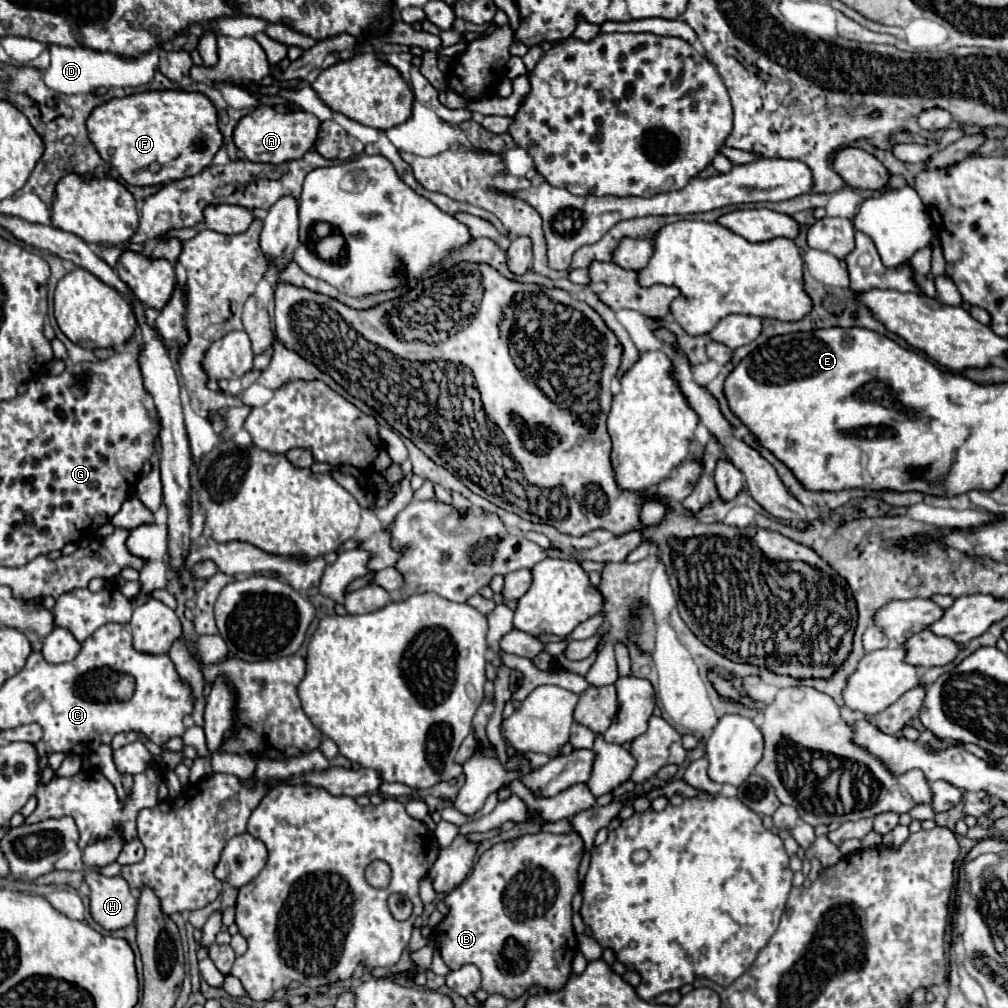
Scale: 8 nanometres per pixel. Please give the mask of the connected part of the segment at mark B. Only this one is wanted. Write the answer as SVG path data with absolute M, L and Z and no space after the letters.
M538 832L498 842L486 850L468 878L444 896L448 914L432 930L444 964L450 970L474 964L482 974L482 988L488 994L502 994L508 1000L524 996L532 986L540 986L548 992L562 990L570 980L570 964L578 950L576 934L572 930L572 896L578 890L576 876L582 854L582 838L576 832Z

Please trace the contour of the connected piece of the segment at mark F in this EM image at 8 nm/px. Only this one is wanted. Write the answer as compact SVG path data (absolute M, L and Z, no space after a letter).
M154 90L140 92L124 98L112 98L110 102L92 110L86 120L92 144L104 162L108 162L128 184L134 186L156 186L172 180L182 180L196 176L212 164L214 154L222 146L222 134L216 126L214 104L198 92L174 92L174 90Z

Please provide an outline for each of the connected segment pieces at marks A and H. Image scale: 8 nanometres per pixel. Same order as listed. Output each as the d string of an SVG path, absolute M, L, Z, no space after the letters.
M256 106L250 114L246 114L238 126L234 128L232 140L236 148L244 154L244 158L252 162L266 162L266 164L282 164L288 160L302 158L306 154L316 136L318 136L320 120L314 114L302 110L280 110L274 106Z
M90 872L90 874L86 874L84 880L90 886L90 914L104 930L120 930L134 922L138 900L130 894L128 882L122 876L108 878L100 872Z

